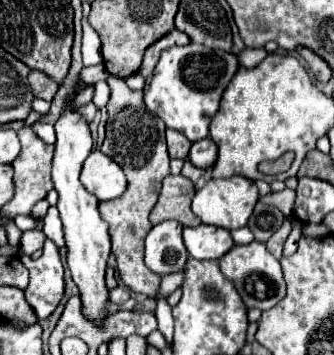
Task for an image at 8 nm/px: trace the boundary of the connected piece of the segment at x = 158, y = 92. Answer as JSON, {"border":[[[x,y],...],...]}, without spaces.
{"border":[[[194,42],[172,46],[162,52],[162,58],[154,68],[148,90],[144,90],[144,104],[150,112],[158,114],[168,128],[182,132],[190,142],[202,140],[208,136],[208,126],[212,116],[218,112],[220,96],[238,66],[238,58],[232,52],[212,50]]]}

